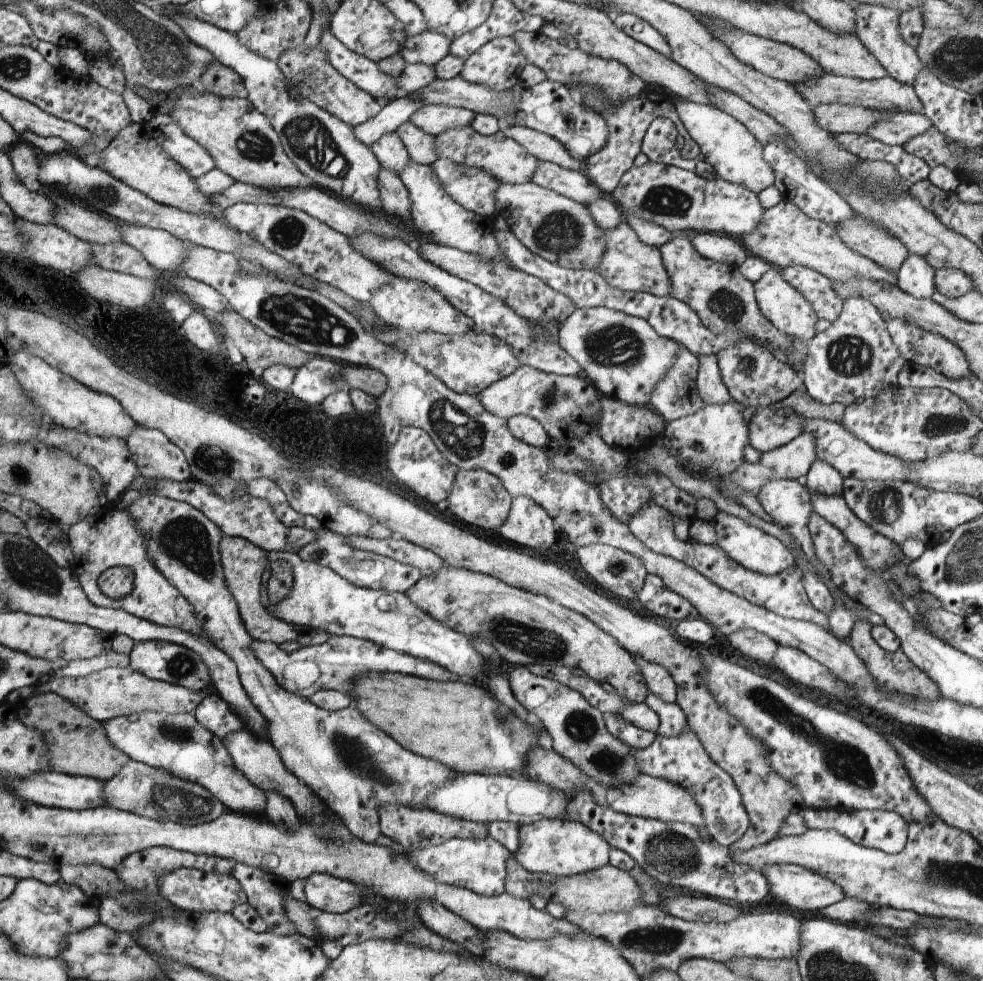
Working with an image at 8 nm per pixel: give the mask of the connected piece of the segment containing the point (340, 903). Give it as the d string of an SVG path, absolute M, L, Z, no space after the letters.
M315 873L306 878L306 902L318 911L344 913L363 904L364 891L352 881Z

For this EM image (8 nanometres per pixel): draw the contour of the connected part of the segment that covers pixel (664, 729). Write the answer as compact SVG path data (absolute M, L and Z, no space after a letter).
M649 690L645 703L648 705L648 708L651 708L654 712L656 712L658 718L660 719L658 736L672 738L672 736L682 734L682 732L689 727L687 716L677 702L668 704L659 696L654 696L652 691Z

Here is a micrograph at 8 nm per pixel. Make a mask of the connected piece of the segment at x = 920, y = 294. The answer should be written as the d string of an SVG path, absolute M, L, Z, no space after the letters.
M909 254L897 274L897 285L917 299L931 298L935 291L935 268L922 256Z

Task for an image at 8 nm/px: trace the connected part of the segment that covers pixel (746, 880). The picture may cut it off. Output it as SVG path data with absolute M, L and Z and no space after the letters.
M578 790L578 794L568 802L562 820L580 822L592 832L600 833L611 848L627 852L644 872L665 885L680 886L694 894L720 900L736 900L740 904L750 905L768 899L770 885L760 871L735 863L727 856L726 847L718 842L704 842L697 827L691 824L662 822L614 812L606 804L598 804L586 790Z

